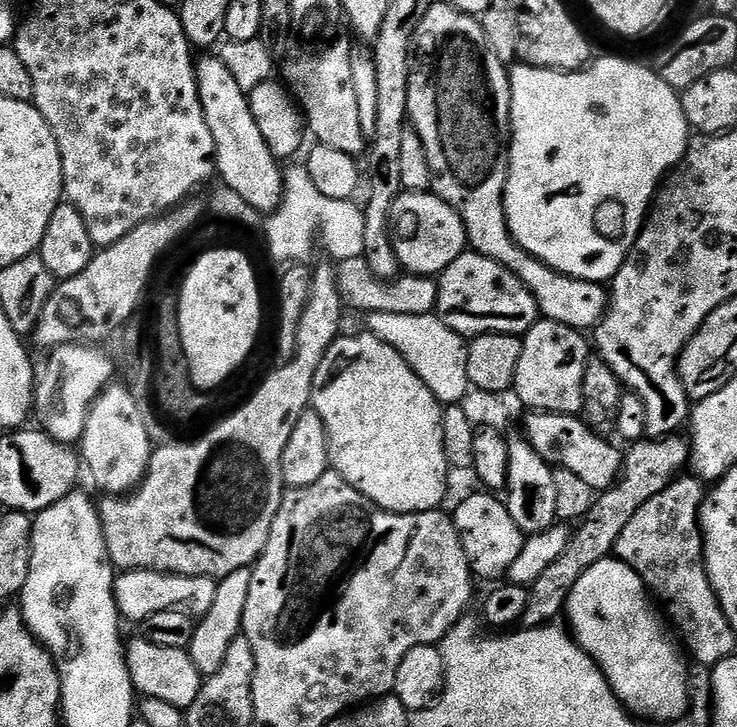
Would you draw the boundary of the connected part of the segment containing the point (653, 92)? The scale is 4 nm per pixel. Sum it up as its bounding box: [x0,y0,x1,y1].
[504,56,690,284]

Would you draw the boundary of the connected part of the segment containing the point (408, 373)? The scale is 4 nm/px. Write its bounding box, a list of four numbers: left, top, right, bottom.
[310,334,450,512]

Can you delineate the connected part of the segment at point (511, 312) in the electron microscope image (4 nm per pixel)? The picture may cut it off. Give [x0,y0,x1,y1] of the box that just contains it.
[435,250,541,338]

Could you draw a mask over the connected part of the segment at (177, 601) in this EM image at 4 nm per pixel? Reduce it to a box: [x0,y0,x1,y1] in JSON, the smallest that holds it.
[114,568,217,622]

